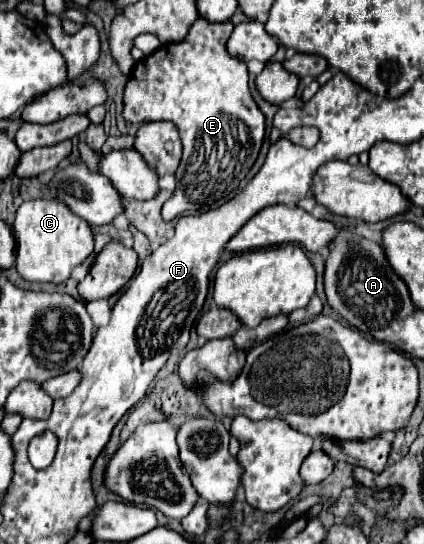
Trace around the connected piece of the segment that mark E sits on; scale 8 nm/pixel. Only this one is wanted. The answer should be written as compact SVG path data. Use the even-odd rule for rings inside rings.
M200 17L182 41L162 45L152 55L138 61L124 87L126 121L172 121L180 131L184 153L176 171L176 191L162 207L164 221L172 221L182 211L206 211L224 199L230 199L260 153L264 141L264 115L250 95L246 63L232 59L226 51L226 41L232 29L234 25L230 21L208 23ZM236 149L238 155L234 157L232 151Z

